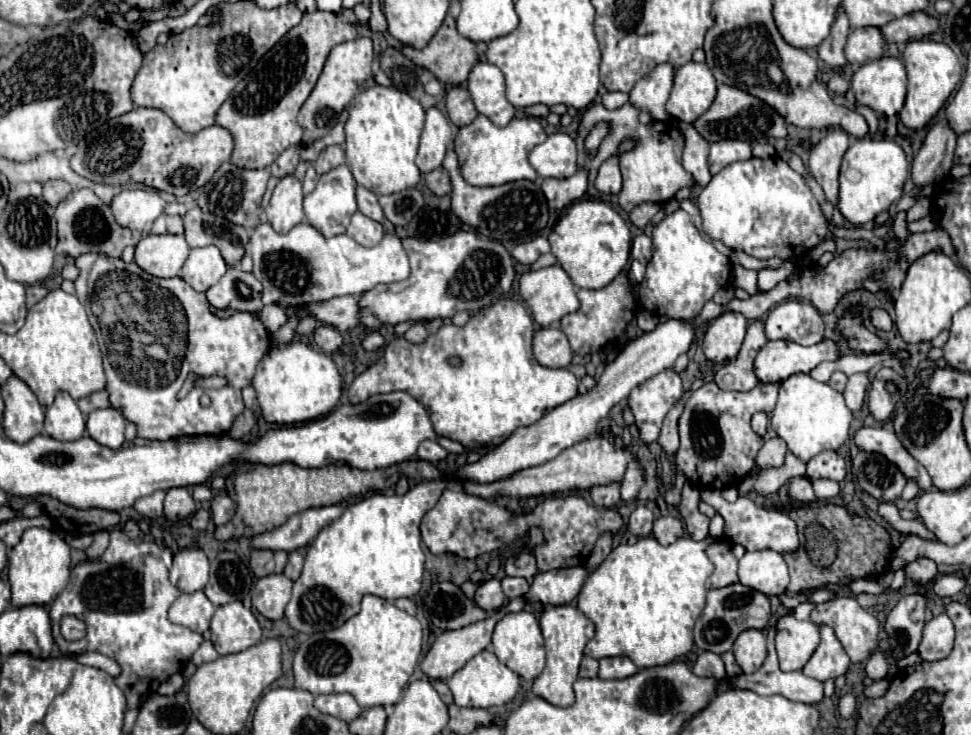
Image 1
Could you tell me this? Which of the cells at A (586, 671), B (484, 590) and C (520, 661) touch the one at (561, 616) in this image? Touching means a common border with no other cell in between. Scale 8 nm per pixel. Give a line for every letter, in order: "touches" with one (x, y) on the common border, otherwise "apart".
A: touches (579, 666)
B: apart
C: touches (544, 649)

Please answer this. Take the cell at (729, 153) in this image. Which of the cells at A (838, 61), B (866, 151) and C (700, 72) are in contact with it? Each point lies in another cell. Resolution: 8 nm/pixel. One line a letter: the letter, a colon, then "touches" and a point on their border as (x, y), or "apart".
A: apart
B: apart
C: apart

